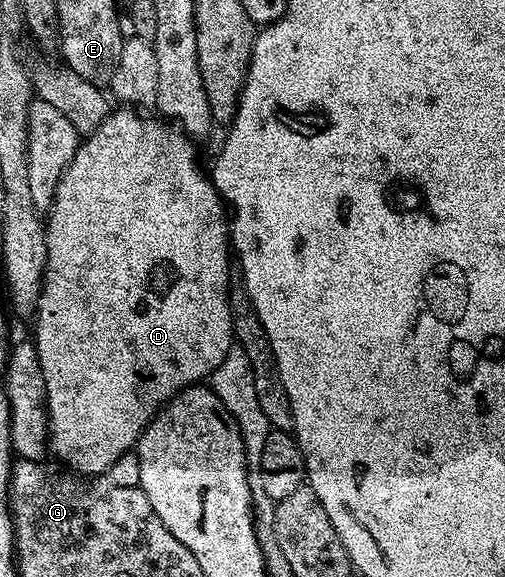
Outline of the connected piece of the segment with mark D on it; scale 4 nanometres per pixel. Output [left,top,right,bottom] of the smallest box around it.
[34,105,234,477]

